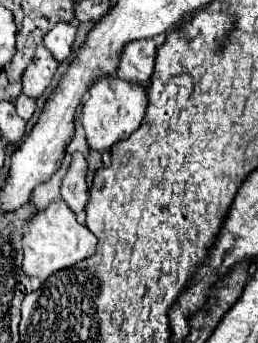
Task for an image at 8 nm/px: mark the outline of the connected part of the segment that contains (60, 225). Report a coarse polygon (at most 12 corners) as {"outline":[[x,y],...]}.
{"outline":[[64,201],[28,221],[24,271],[46,281],[96,253]]}

